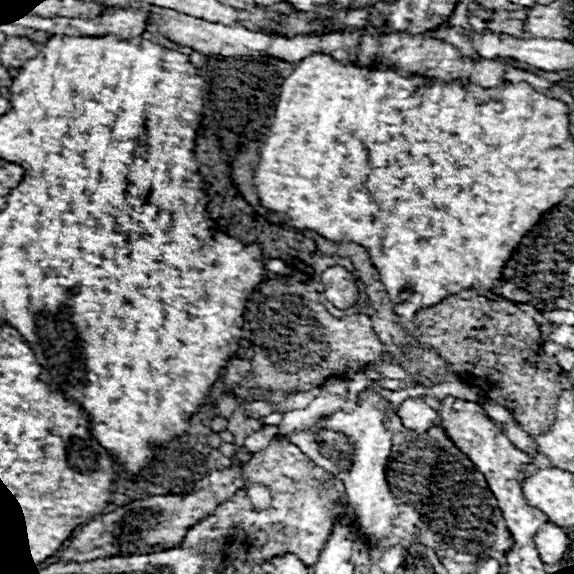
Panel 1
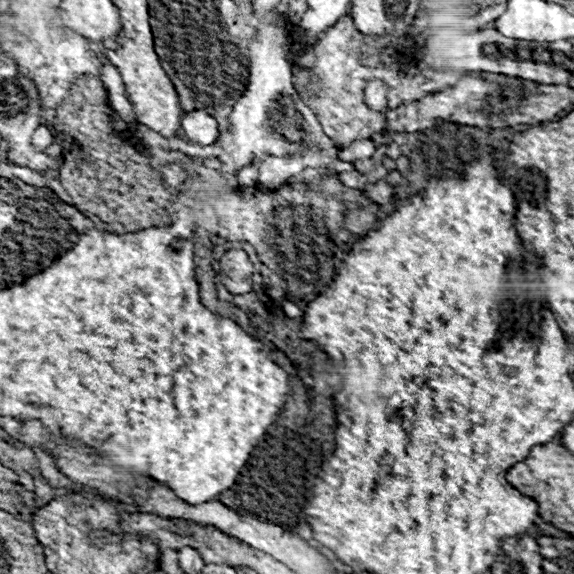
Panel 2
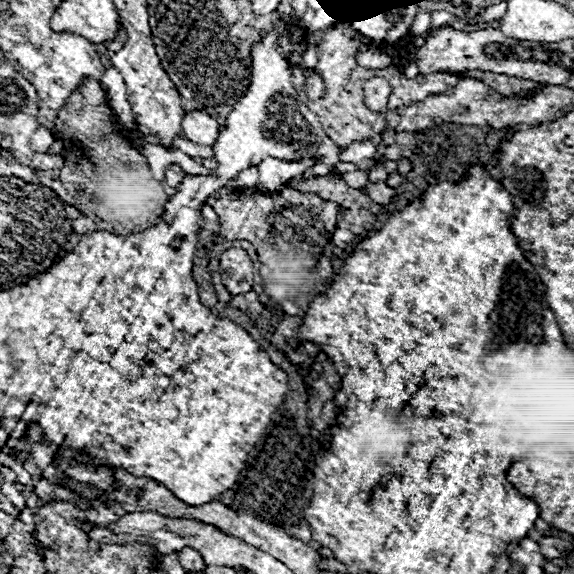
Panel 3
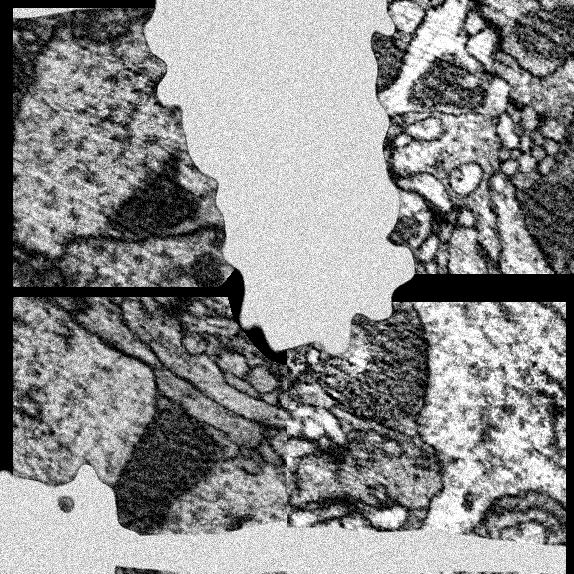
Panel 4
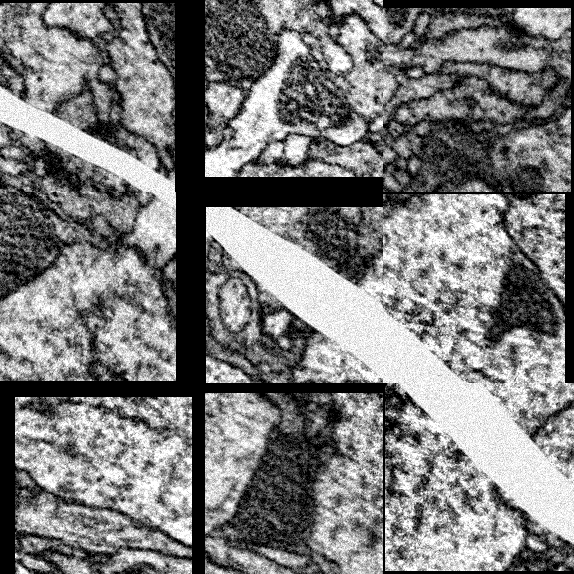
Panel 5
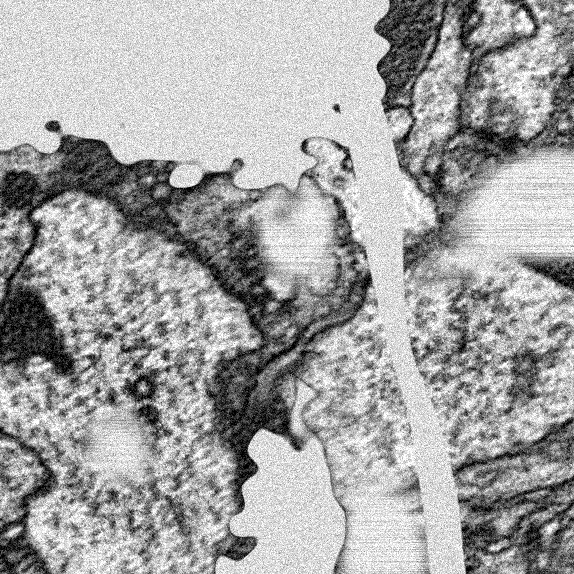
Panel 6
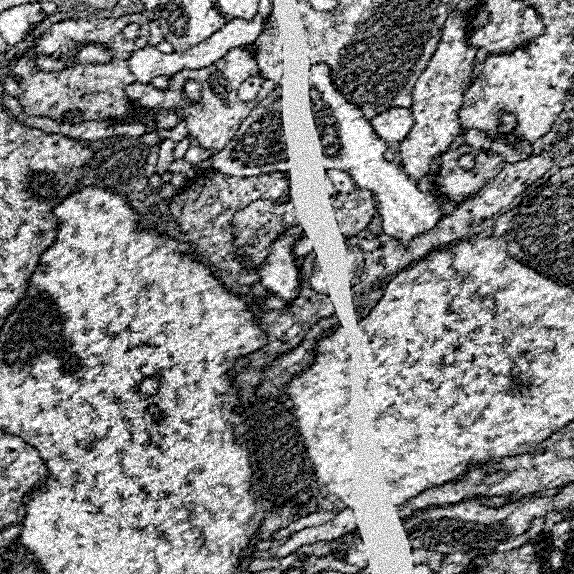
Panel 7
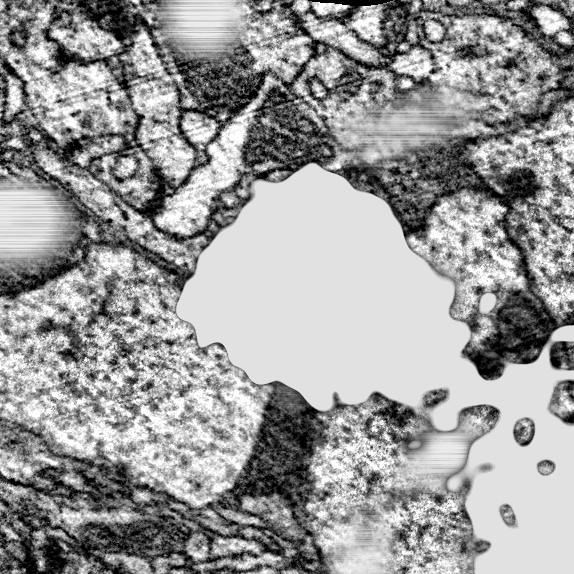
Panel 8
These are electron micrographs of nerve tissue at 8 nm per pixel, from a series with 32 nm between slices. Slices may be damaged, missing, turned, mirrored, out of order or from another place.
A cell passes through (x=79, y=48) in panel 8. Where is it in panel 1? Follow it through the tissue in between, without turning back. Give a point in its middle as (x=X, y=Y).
(x=552, y=489)

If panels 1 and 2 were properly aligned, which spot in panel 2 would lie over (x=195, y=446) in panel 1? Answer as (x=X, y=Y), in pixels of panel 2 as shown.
(x=421, y=162)

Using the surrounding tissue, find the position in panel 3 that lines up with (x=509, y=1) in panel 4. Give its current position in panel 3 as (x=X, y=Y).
(x=251, y=219)

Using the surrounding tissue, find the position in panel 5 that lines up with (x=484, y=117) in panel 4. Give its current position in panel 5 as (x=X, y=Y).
(x=358, y=111)

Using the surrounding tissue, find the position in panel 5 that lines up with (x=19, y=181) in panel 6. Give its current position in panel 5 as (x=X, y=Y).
(x=525, y=177)

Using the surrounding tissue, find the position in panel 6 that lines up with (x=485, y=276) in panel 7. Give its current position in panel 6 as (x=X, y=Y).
(x=487, y=276)

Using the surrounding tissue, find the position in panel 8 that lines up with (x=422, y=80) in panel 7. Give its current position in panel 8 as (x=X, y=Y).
(x=171, y=83)

